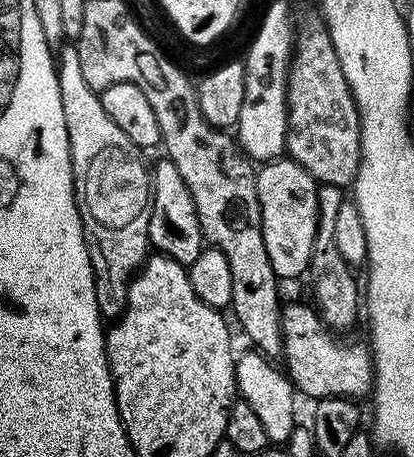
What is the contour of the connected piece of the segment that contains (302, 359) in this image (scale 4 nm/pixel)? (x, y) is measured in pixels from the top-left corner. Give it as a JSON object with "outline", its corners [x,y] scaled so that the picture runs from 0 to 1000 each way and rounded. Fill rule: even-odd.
{"outline":[[[705,661],[684,672],[676,700],[676,731],[686,740],[686,770],[681,801],[698,827],[705,829],[708,847],[727,864],[734,862],[751,875],[795,871],[797,867],[826,867],[870,875],[870,869],[896,864],[903,842],[899,814],[899,768],[886,755],[870,748],[829,748],[819,729],[804,726],[785,713],[783,702],[763,685],[751,667],[732,670],[725,661]]]}

